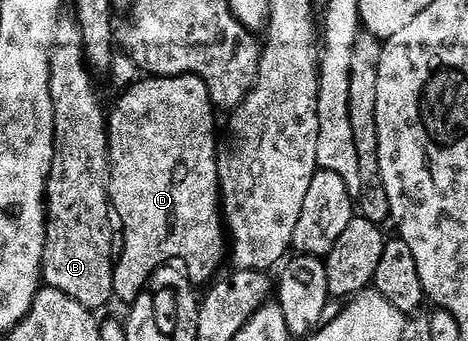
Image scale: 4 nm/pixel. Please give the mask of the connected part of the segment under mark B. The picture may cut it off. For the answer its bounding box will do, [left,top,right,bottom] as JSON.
[41,19,123,311]

